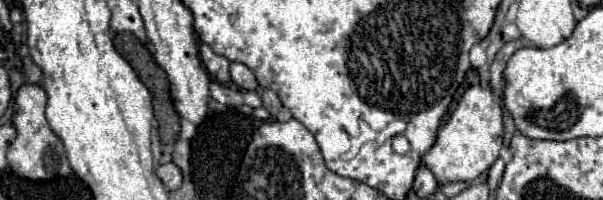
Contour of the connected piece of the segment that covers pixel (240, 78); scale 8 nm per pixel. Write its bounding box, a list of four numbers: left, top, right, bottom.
[230,63,258,91]

